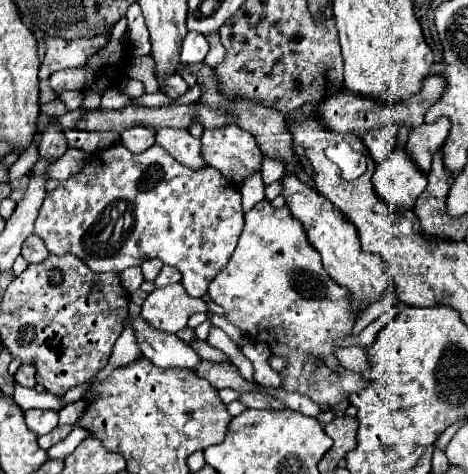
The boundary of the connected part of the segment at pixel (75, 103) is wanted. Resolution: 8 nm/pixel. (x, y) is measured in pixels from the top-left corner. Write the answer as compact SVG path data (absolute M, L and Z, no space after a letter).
M77 90L77 92L61 92L59 98L67 104L67 110L75 110L83 104L83 98L85 98L85 90Z

